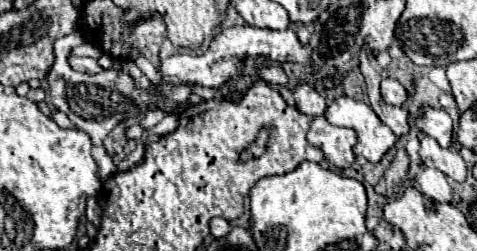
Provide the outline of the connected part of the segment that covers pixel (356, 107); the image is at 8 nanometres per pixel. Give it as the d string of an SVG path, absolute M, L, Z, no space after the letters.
M338 97L328 105L324 117L332 125L354 129L358 137L354 153L366 157L370 163L378 163L382 155L396 143L396 135L362 101Z

